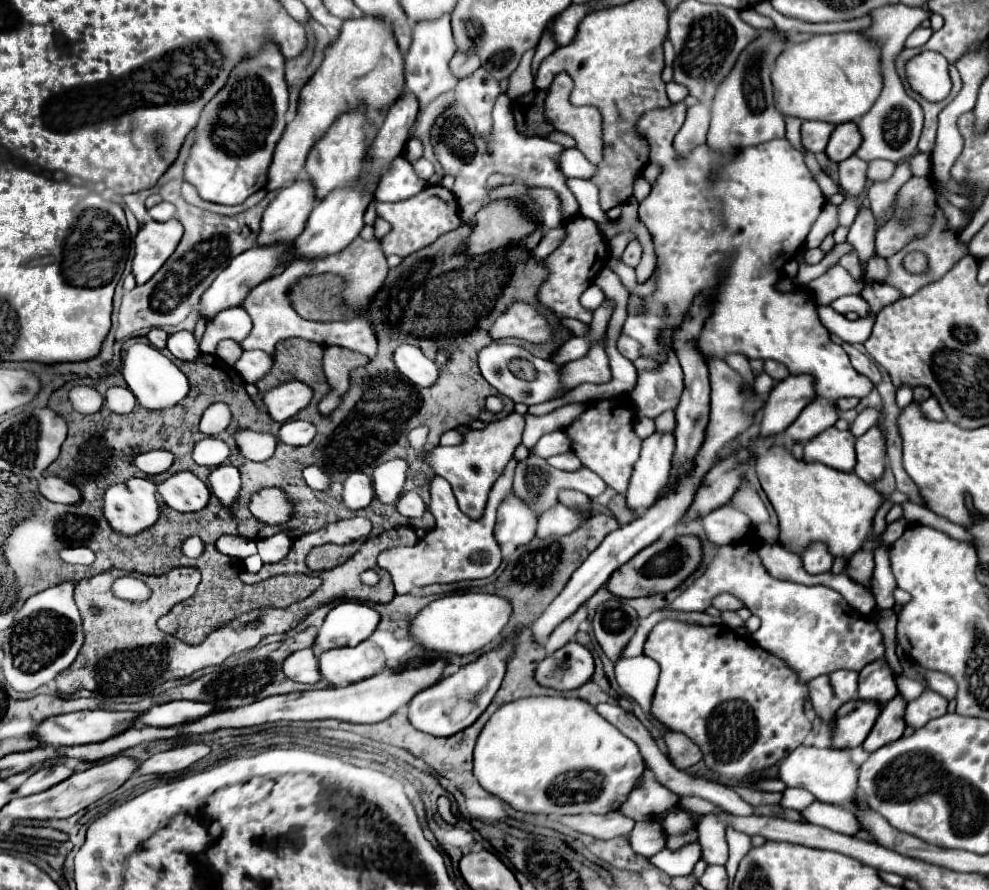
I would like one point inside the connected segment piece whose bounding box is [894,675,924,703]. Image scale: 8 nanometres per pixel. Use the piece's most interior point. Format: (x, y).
(909, 689)

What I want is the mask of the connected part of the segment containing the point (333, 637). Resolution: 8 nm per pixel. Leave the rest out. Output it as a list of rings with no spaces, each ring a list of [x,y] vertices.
[[[344,601],[336,605],[324,619],[316,645],[322,649],[354,647],[368,639],[380,623],[380,613],[360,601]]]

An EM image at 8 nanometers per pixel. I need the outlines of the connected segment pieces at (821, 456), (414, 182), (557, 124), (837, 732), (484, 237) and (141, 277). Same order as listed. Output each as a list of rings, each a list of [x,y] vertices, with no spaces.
[[[828,427],[804,445],[804,459],[836,467],[838,471],[852,471],[856,463],[854,441],[856,437],[850,431]]]
[[[402,155],[392,159],[388,171],[384,173],[384,179],[378,185],[378,201],[404,201],[408,197],[414,197],[426,187],[426,181],[420,179],[410,161]]]
[[[560,73],[552,81],[552,85],[548,89],[548,95],[544,99],[544,115],[554,125],[554,129],[572,135],[576,139],[576,147],[584,153],[584,157],[592,165],[598,165],[602,161],[602,117],[600,117],[596,107],[574,107],[568,101],[570,91],[572,91],[572,79],[566,73]]]
[[[860,699],[844,703],[834,715],[830,747],[854,749],[854,747],[862,745],[874,725],[878,713],[880,713],[880,707],[874,707],[874,703],[862,703]]]
[[[494,201],[492,205],[480,209],[476,213],[476,227],[472,229],[468,241],[466,241],[466,255],[482,255],[486,251],[498,251],[508,245],[520,245],[524,241],[524,247],[534,249],[538,241],[542,239],[542,227],[530,223],[526,217],[518,213],[514,203],[510,201]]]
[[[178,219],[164,223],[148,221],[136,235],[136,255],[132,271],[138,285],[144,285],[154,277],[156,271],[168,261],[184,235],[184,227]]]

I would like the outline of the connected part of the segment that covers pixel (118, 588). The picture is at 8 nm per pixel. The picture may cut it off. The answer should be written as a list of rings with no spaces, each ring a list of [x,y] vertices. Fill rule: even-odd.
[[[124,575],[116,579],[112,585],[112,591],[116,597],[124,601],[146,601],[150,597],[150,587],[132,575]]]

